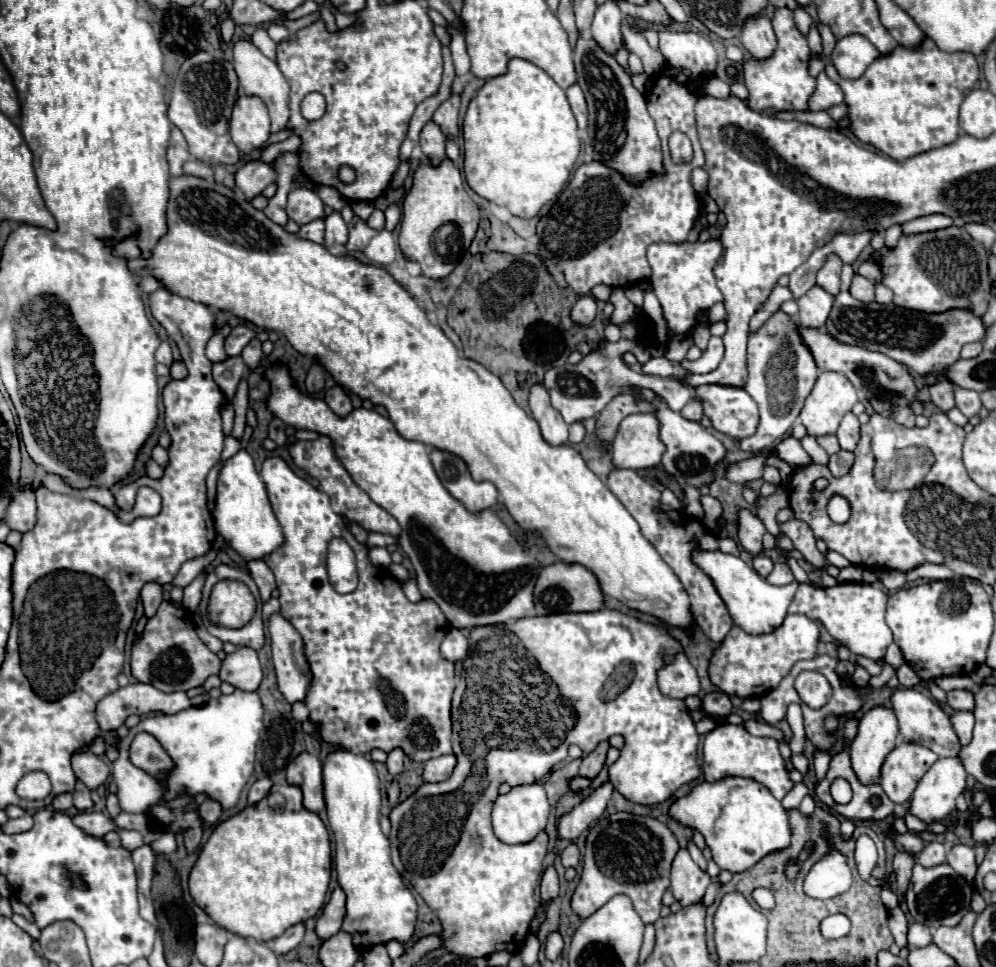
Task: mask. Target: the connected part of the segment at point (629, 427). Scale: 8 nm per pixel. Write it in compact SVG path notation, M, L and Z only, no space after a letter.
M630 414L620 422L612 442L612 464L616 468L644 470L658 466L662 452L658 420L652 414Z

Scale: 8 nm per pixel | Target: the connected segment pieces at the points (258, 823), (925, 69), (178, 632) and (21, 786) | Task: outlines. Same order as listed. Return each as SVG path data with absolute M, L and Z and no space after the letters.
M282 784L272 786L272 794L280 794L284 804L270 804L266 796L254 808L220 822L190 872L190 894L214 924L262 942L318 914L326 900L332 864L328 830L316 812L302 806L302 790Z
M924 38L916 48L896 46L890 54L876 58L856 80L842 78L834 64L826 66L826 74L844 90L850 132L886 156L906 160L960 136L958 112L966 90L978 82L978 64L970 52L942 52L930 38Z
M162 602L156 616L148 620L144 634L132 648L132 676L138 682L152 684L166 694L186 692L190 688L200 686L208 676L218 674L220 660L214 652L210 652L202 640L196 636L194 624L184 608L172 606L172 602Z
M28 772L16 786L18 796L28 800L40 800L50 794L50 778L44 772Z

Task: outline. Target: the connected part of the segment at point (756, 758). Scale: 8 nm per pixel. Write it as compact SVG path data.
M718 724L712 732L706 734L702 770L704 770L706 782L718 782L718 780L730 778L730 776L752 778L752 780L764 784L778 800L782 800L792 788L784 758L778 752L778 742L774 738L750 736L744 730L744 726L736 726L736 724Z

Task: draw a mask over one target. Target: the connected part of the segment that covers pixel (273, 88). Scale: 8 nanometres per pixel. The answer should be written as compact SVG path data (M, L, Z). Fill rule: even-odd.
M238 40L234 44L234 68L240 80L240 86L244 90L244 94L248 96L258 96L262 98L262 102L268 106L270 110L270 118L272 118L272 134L284 130L286 122L288 122L288 94L290 94L290 86L284 78L284 74L278 70L276 62L266 58L250 40Z

